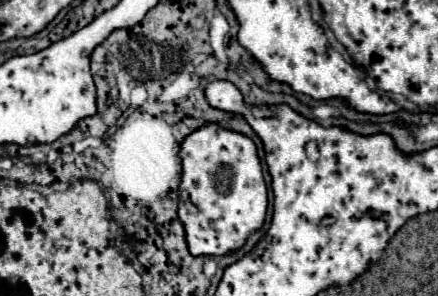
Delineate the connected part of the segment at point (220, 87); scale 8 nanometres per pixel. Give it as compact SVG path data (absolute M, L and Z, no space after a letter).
M212 81L206 87L206 99L212 107L244 117L244 109L237 111L237 102L244 102L243 95L230 81Z

